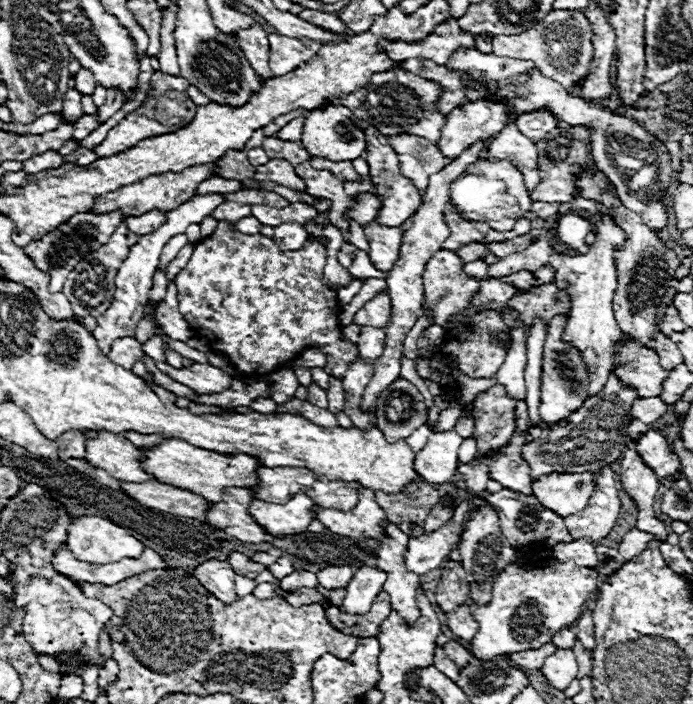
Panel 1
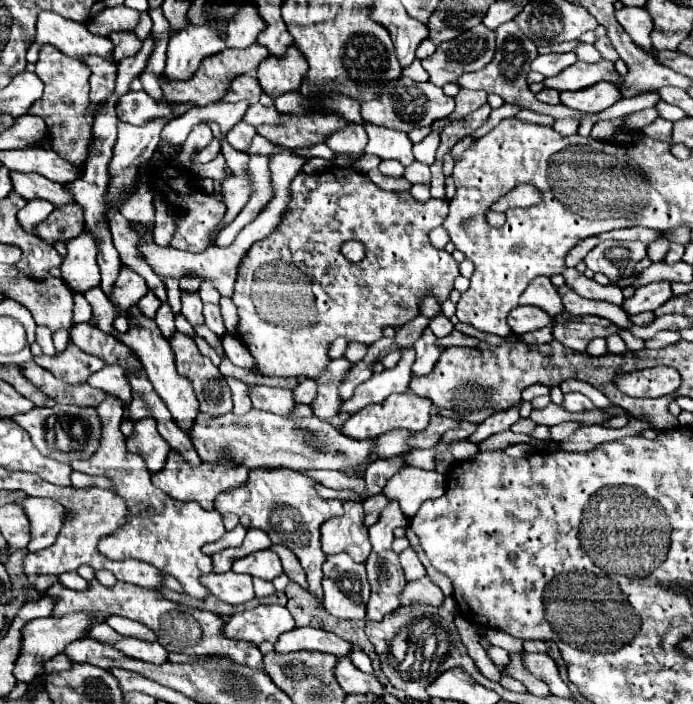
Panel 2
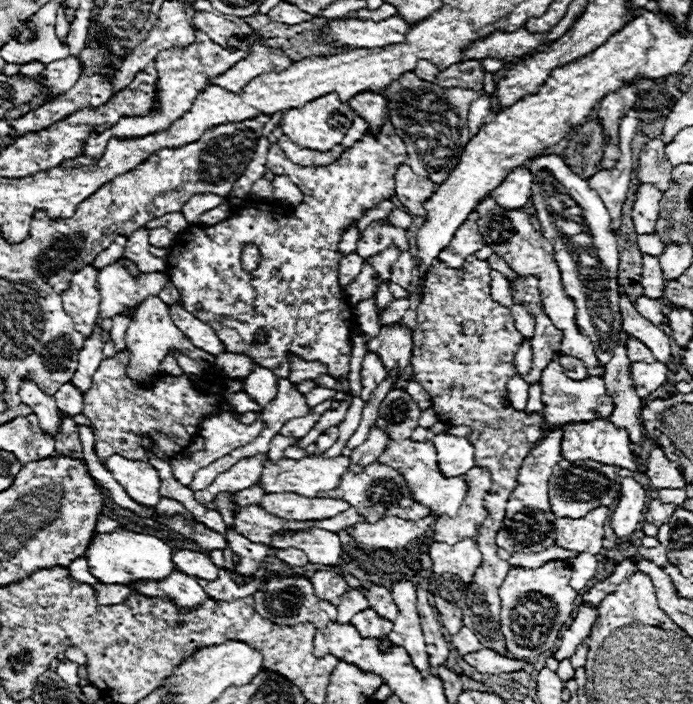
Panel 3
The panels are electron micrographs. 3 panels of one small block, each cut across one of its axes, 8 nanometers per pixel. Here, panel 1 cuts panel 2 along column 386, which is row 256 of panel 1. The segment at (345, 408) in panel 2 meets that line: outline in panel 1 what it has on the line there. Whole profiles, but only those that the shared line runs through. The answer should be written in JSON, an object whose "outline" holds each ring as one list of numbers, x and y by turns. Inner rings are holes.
{"outline":[[368,224,368,226,364,226,364,234,370,244,370,250,368,250,370,262,382,272,392,270,392,266,398,258,400,244,402,244,402,230,386,228,380,224]]}

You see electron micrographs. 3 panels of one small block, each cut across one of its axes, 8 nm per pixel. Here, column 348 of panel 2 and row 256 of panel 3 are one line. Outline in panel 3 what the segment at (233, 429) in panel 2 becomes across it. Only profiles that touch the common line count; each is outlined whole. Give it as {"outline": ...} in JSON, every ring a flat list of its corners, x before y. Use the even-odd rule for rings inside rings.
{"outline":[[472,212,470,220,466,220,466,224,462,224,462,228,458,228,458,232,454,234,454,240,448,244,448,248,440,252,438,256,440,262,444,262,450,268,460,268,468,256,472,256,476,250,484,246,476,220,478,220,478,214]]}

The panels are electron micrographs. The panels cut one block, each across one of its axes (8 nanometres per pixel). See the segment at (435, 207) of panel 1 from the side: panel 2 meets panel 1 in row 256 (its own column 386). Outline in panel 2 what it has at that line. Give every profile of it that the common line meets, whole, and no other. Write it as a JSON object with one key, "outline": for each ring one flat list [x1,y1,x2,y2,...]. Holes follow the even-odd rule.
{"outline":[[412,392,390,394,384,402,366,406,360,412,352,414,344,422,342,434,348,438,356,438,356,440,374,440,392,428,406,428,406,430,414,430,414,432,424,430,424,426,428,426,428,420,430,420,430,410,432,410,432,402,424,396,416,396]]}

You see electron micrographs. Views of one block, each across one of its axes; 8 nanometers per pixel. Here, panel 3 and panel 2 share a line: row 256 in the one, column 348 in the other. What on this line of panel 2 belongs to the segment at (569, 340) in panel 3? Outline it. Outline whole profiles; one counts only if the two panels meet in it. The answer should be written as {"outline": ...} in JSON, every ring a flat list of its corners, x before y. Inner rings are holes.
{"outline":[[344,502,344,516,330,518,322,526,322,548,326,554,346,552,356,562,366,562,370,554,368,528,362,524,364,508,360,502]]}

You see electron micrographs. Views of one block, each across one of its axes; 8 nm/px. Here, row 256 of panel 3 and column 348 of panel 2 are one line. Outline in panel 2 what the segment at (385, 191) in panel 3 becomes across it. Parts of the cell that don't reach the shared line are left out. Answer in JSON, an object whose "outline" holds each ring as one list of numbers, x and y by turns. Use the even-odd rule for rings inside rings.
{"outline":[[330,166,315,174,299,172,288,190,290,204,282,224,264,240,254,242,246,252,238,268,238,280,232,298,242,318,242,324,238,324,240,338,250,348,258,364,258,372,266,376,314,378,316,374,324,372,328,364,326,350,336,338,372,344,380,340,382,328,404,326,416,318,420,314,420,302,424,296,432,294,438,304,450,298,454,280,460,276,458,262,450,252,434,248,428,238,430,230,440,226,448,216,448,200,430,198,426,202,418,202,410,192,386,192,378,188,366,174,352,167,339,166],[348,240,358,240,366,246,366,256,362,262,354,264,342,256,340,246],[300,270,304,270,304,274,308,274,308,282,312,282,312,306,316,306,316,322,312,322,312,326,296,326,296,330,288,330,288,326,276,326,276,322,264,322,264,318,256,314,256,306,252,306,252,294,248,294,248,286,252,286,252,272,262,272,262,278,268,280,272,300,300,302,300,298,292,298,292,294,300,294,300,286,304,286,300,284]]}

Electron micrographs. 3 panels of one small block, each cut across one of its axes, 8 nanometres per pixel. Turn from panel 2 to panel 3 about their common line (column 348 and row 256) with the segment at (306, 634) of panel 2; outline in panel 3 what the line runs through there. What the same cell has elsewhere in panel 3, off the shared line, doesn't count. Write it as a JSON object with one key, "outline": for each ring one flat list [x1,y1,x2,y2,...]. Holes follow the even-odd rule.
{"outline":[[644,254,642,264,644,264,644,272,642,272,644,294,654,300,660,300,664,296,664,286,666,286,666,280,662,278,660,262,658,262,658,258]]}

